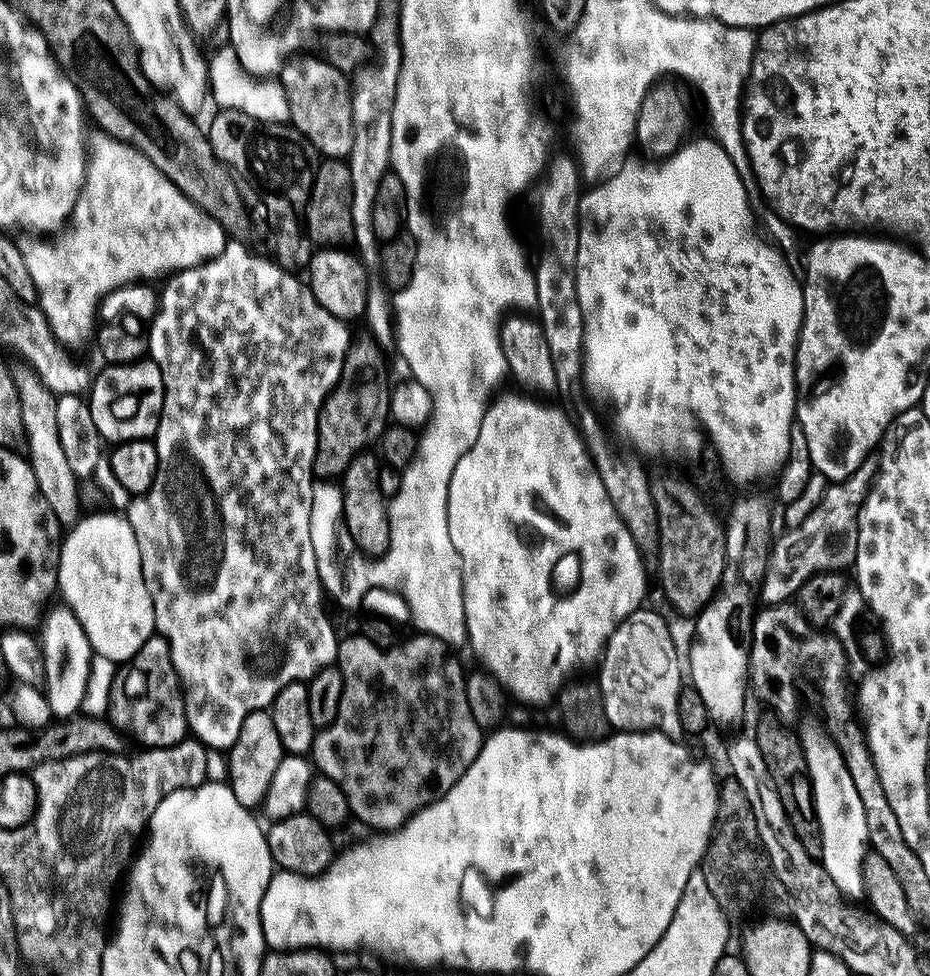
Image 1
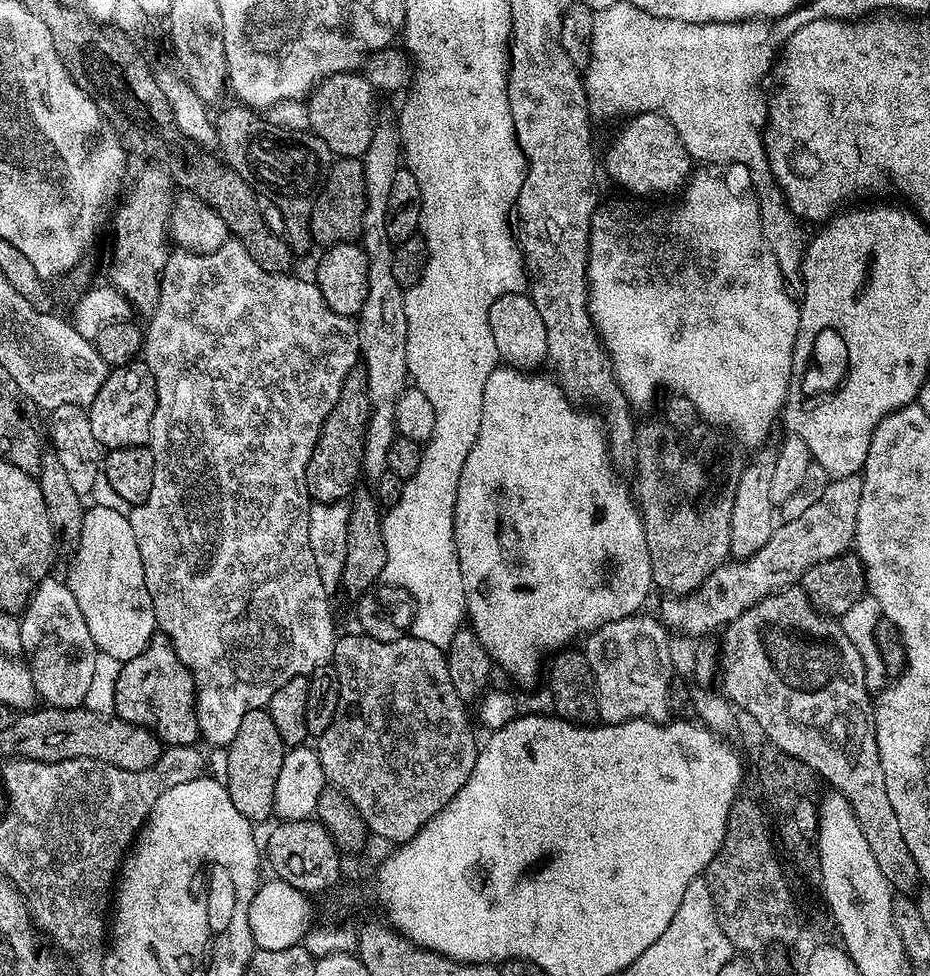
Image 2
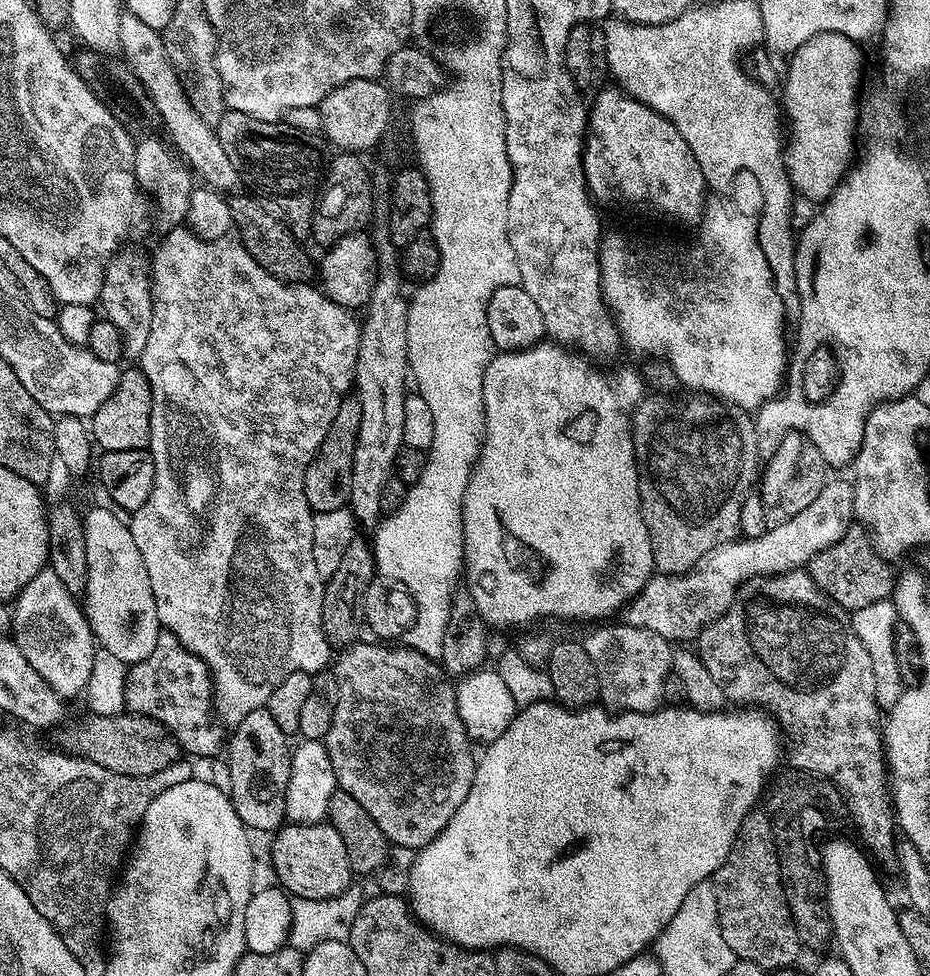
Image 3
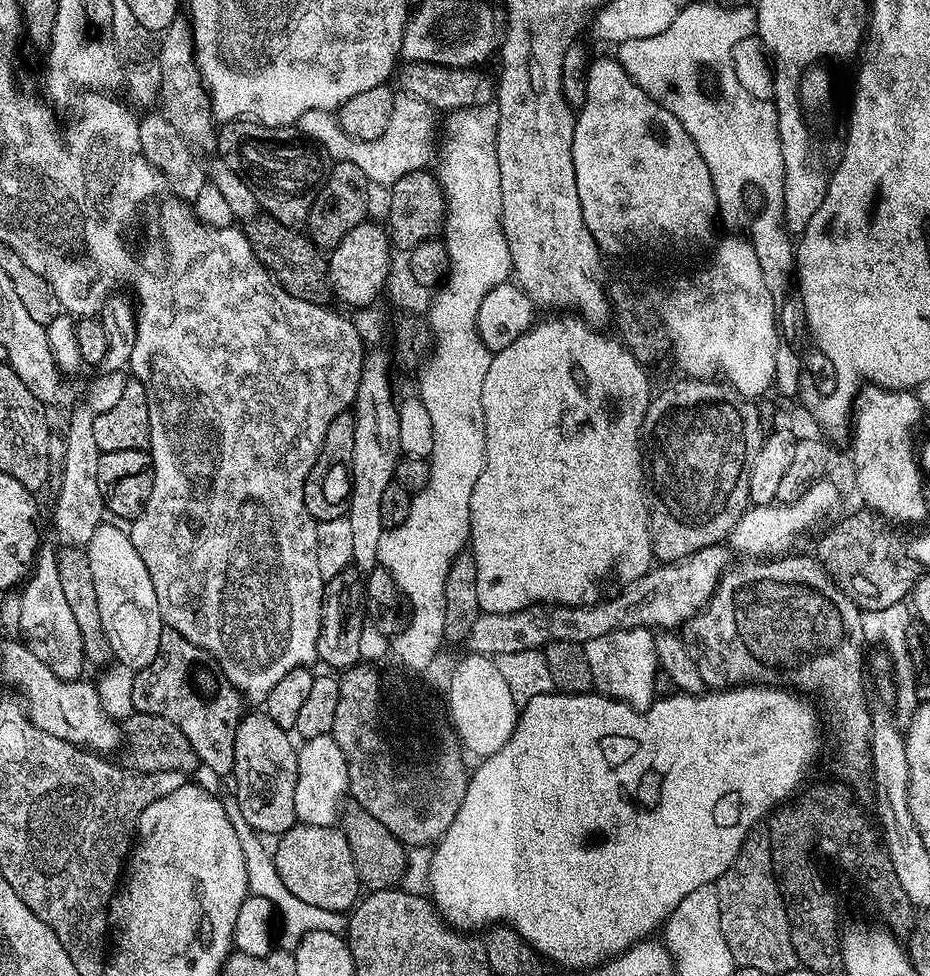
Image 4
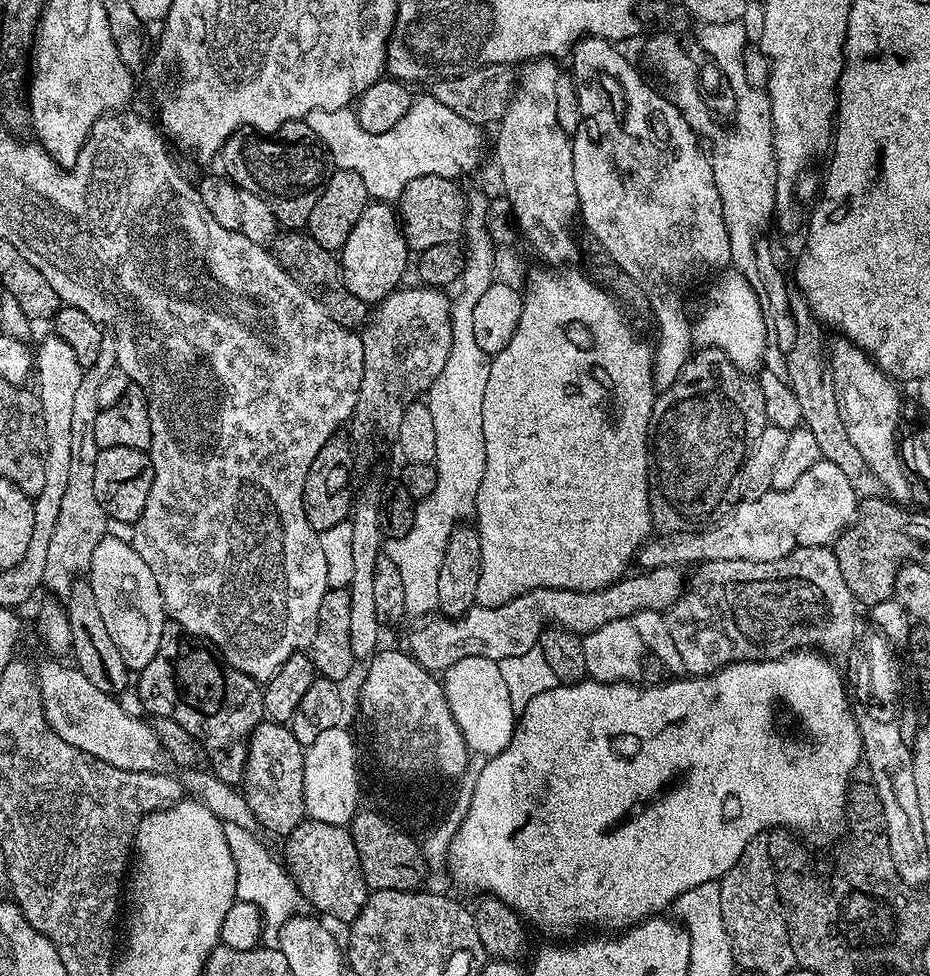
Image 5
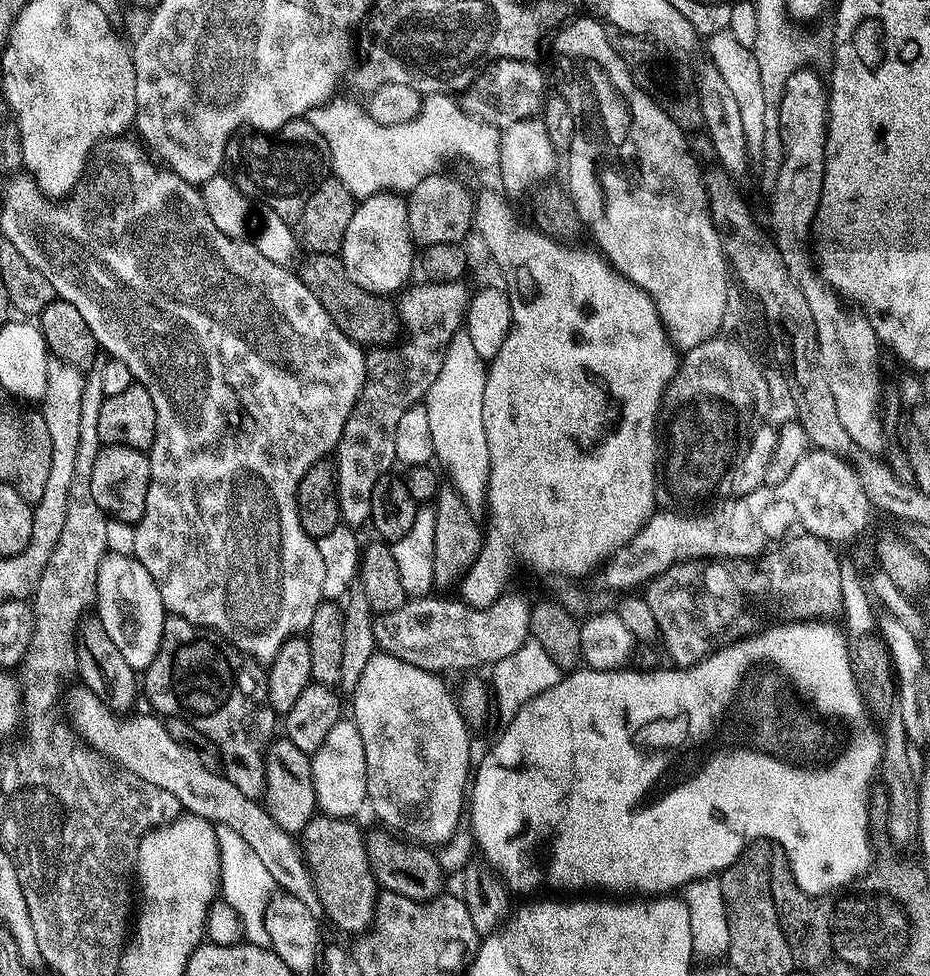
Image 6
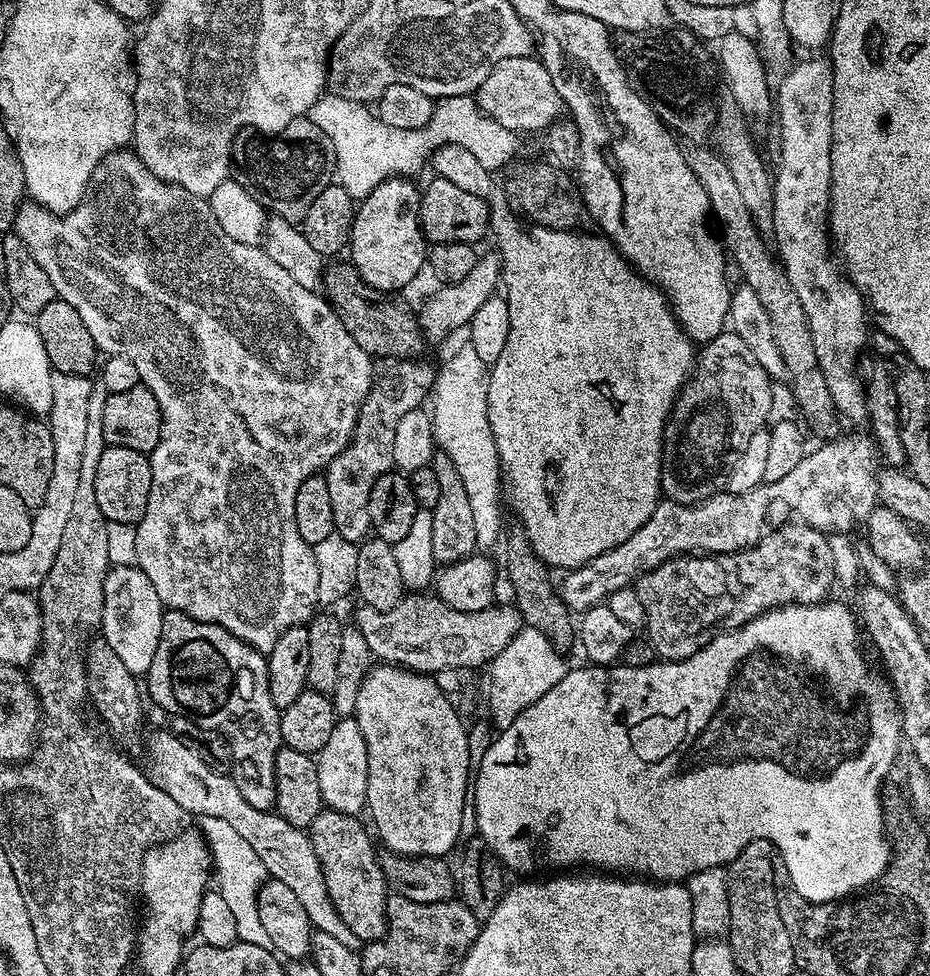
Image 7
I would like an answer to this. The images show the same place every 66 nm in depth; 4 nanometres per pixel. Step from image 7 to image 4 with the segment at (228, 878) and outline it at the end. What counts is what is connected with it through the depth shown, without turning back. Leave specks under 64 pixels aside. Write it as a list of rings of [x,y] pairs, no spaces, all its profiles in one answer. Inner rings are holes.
[[[245,820],[235,821],[238,842],[242,846],[242,854],[246,862],[246,874],[248,875],[248,890],[251,895],[261,896],[271,902],[275,915],[284,923],[284,933],[279,933],[280,940],[285,949],[295,949],[301,938],[307,932],[314,930],[326,930],[327,932],[343,933],[346,928],[346,916],[342,912],[331,912],[330,910],[318,910],[318,906],[310,906],[307,902],[302,902],[302,898],[294,898],[286,886],[282,886],[282,878],[278,878],[276,864],[272,861],[272,852],[263,844],[265,841],[252,829]]]

